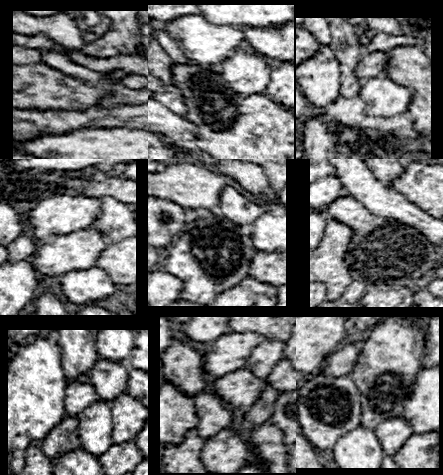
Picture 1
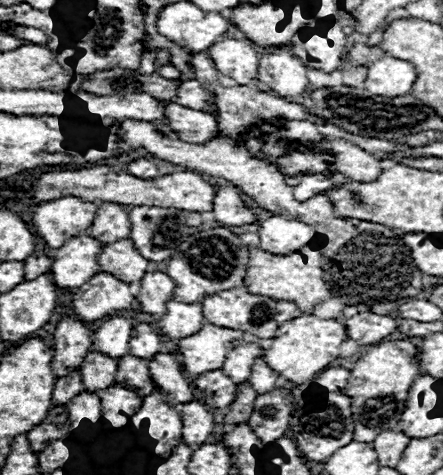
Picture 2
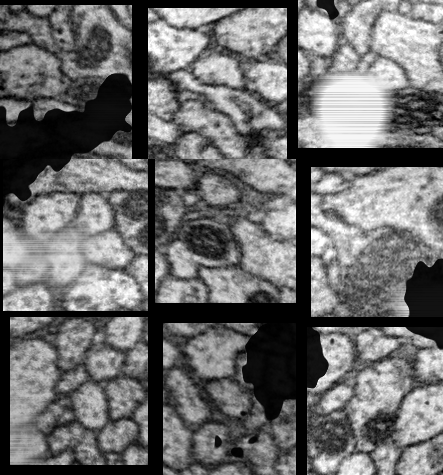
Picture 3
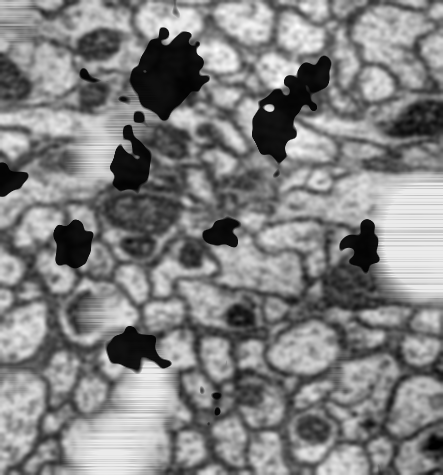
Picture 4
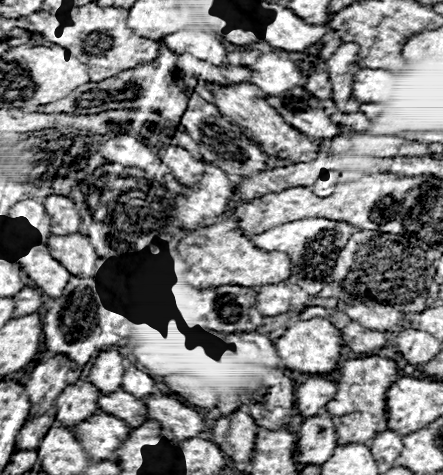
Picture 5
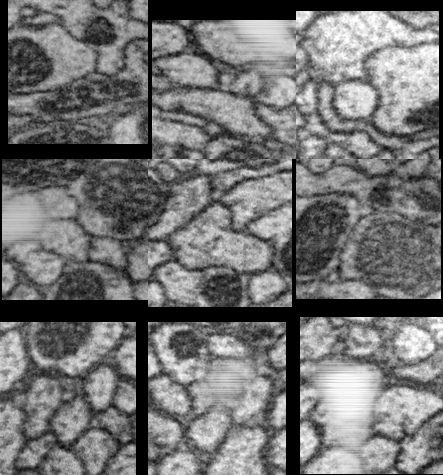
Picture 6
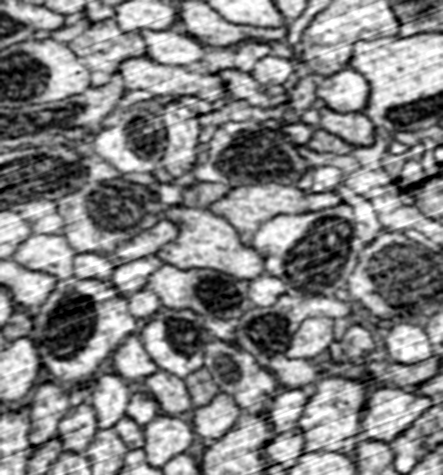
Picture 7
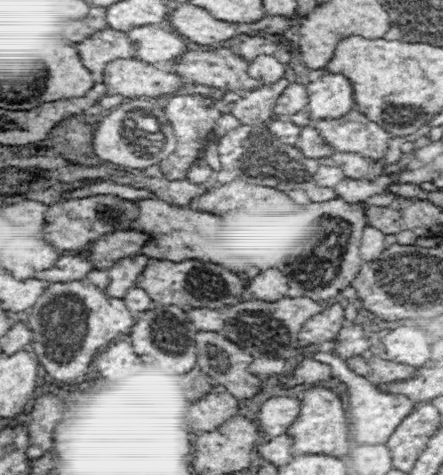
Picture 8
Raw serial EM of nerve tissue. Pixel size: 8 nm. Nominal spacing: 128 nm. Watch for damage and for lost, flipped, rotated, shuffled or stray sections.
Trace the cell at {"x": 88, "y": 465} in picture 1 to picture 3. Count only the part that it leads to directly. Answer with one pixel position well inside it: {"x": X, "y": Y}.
{"x": 84, "y": 443}

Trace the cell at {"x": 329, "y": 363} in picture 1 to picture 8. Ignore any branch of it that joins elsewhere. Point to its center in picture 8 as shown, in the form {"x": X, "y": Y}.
{"x": 275, "y": 417}

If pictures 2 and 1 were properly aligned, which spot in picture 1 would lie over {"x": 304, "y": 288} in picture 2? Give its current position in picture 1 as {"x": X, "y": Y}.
{"x": 322, "y": 277}

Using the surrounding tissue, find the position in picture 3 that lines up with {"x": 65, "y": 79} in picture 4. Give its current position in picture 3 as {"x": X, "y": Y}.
{"x": 58, "y": 83}

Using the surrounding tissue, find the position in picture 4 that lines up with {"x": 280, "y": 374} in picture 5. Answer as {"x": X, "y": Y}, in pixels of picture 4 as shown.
{"x": 271, "y": 375}

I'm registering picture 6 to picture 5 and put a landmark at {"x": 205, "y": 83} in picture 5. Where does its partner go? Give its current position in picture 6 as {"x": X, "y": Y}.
{"x": 211, "y": 107}

